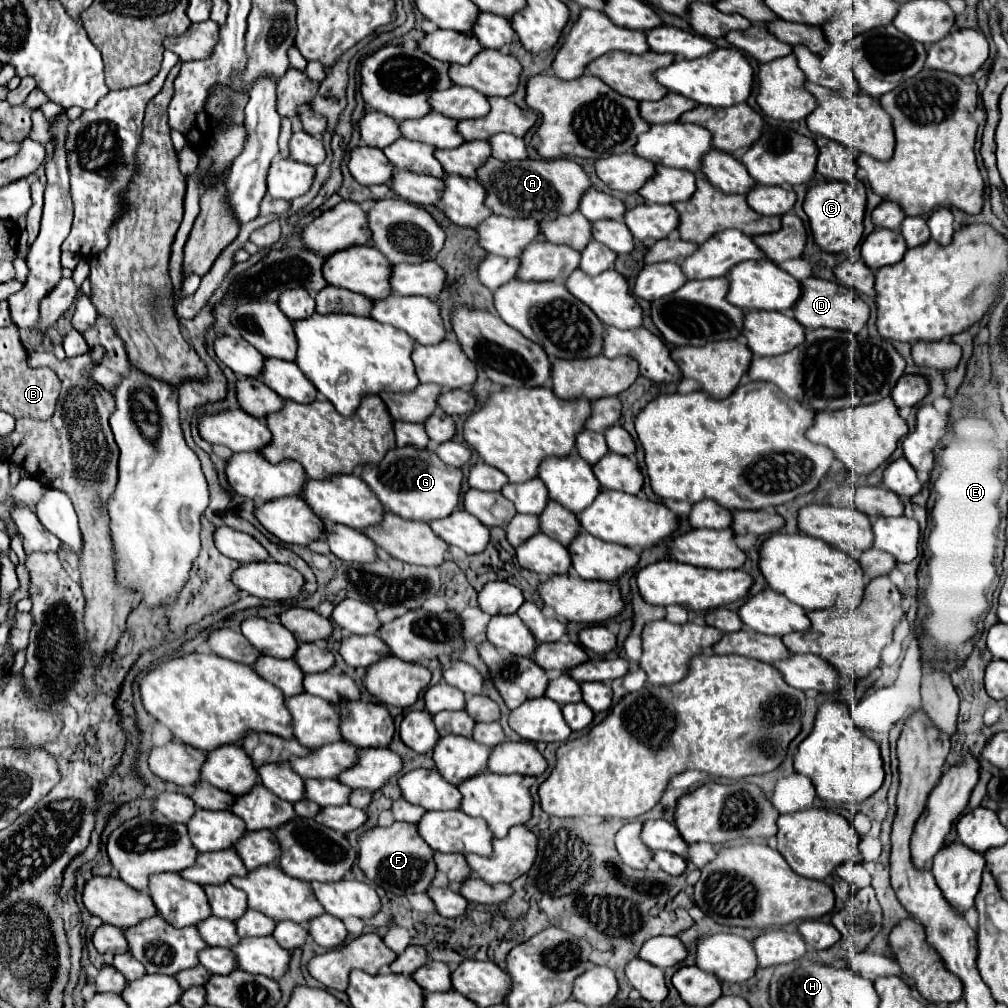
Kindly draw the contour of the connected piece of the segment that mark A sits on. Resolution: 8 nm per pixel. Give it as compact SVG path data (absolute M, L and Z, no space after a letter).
M489 158L477 172L475 178L487 192L485 206L493 214L509 218L533 218L533 220L553 220L561 214L571 214L579 208L579 196L591 186L589 176L579 164L569 158L553 160L513 160L501 162Z

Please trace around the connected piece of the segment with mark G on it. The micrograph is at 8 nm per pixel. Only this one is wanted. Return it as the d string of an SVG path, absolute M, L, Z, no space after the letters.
M411 446L393 448L385 454L385 476L381 474L377 464L361 466L361 480L367 482L371 492L379 498L387 512L393 512L407 520L437 520L449 516L457 504L461 494L461 470L443 464L429 448L415 450Z

